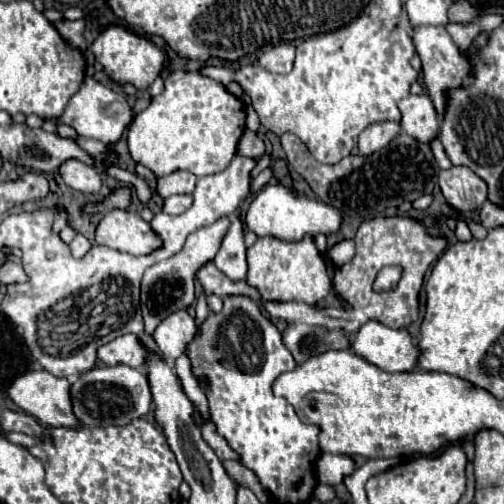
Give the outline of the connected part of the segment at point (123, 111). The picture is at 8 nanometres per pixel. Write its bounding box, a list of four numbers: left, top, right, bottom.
[61,78,133,144]

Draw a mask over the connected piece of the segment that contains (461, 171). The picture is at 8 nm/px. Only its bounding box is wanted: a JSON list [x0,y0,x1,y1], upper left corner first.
[439,166,487,212]

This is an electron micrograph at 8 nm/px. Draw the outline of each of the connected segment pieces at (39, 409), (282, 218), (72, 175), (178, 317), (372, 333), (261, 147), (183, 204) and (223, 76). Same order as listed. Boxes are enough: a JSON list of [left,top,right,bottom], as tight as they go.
[[9,372,83,428],[245,184,343,242],[59,160,101,194],[153,310,197,358],[351,322,421,372],[237,130,265,158],[163,194,193,216],[201,16,417,164]]

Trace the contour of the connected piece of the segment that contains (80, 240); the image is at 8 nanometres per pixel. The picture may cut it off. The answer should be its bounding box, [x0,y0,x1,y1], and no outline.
[69,234,91,258]

